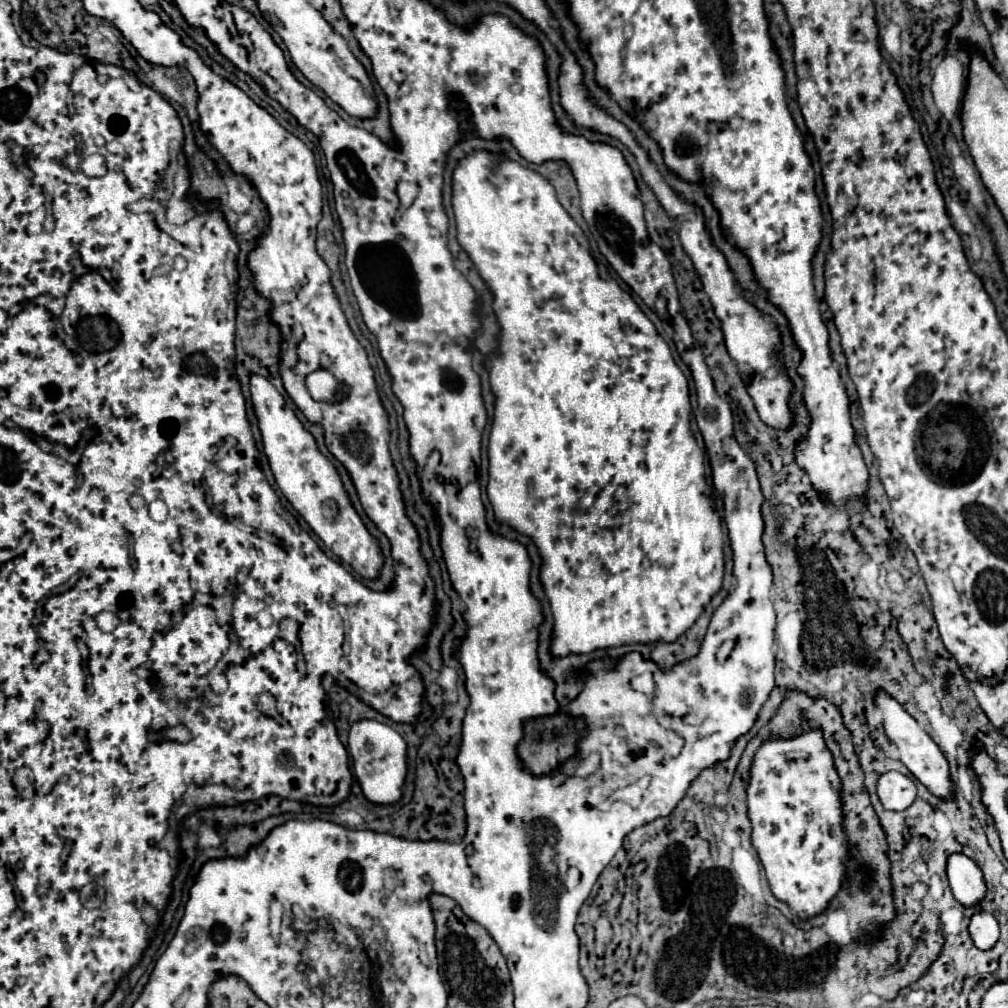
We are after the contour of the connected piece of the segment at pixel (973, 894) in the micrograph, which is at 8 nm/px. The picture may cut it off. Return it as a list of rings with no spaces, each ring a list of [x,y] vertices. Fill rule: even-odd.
[[[964,854],[948,858],[948,882],[954,898],[966,908],[974,908],[986,898],[982,870]]]

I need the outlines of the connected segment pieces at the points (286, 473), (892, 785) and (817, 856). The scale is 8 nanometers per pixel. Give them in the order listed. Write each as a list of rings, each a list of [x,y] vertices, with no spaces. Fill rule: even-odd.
[[[252,374],[250,378],[252,404],[258,416],[258,426],[262,432],[264,452],[270,460],[276,484],[288,502],[298,510],[298,514],[310,524],[312,532],[346,564],[354,568],[362,578],[378,578],[384,556],[378,540],[368,532],[358,512],[354,510],[336,466],[318,450],[314,436],[302,426],[292,410],[282,406],[282,394],[262,376]]]
[[[886,772],[878,780],[878,796],[886,810],[906,810],[916,798],[916,784],[900,772]]]
[[[802,718],[796,734],[764,740],[752,760],[746,804],[748,818],[752,822],[752,846],[760,856],[776,900],[788,904],[802,920],[822,914],[846,884],[846,860],[850,858],[850,852],[846,852],[846,832],[842,832],[842,782],[822,730]]]

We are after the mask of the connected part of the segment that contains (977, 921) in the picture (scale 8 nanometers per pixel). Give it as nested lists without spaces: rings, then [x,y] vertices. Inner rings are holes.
[[[976,912],[970,920],[970,936],[980,950],[990,950],[998,942],[1000,928],[998,920],[988,912]]]

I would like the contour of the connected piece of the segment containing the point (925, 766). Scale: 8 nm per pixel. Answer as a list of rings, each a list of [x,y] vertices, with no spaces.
[[[878,692],[876,694],[876,706],[882,710],[884,714],[884,730],[888,734],[888,738],[898,746],[900,750],[900,760],[902,764],[938,798],[942,800],[950,800],[954,796],[954,784],[950,780],[950,768],[948,768],[948,760],[942,754],[942,750],[938,748],[938,744],[920,728],[920,724],[896,702],[892,700],[886,692]]]

